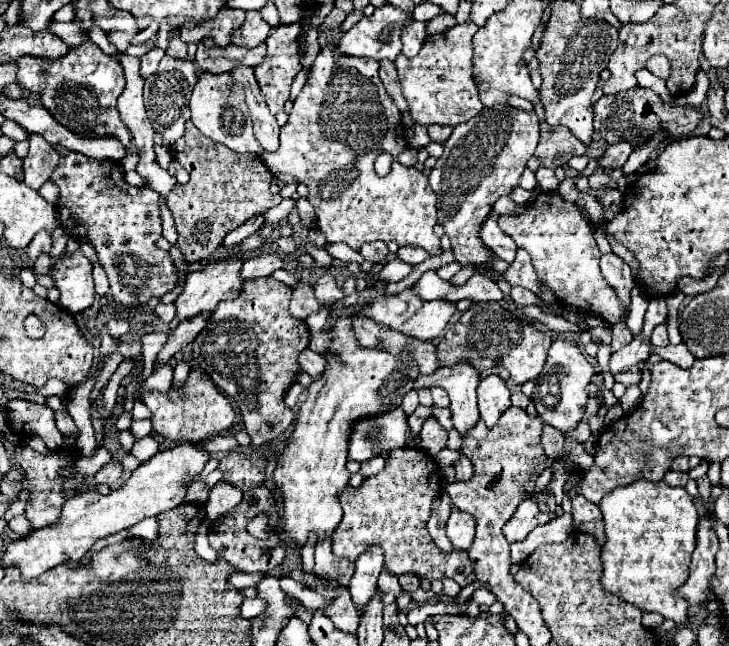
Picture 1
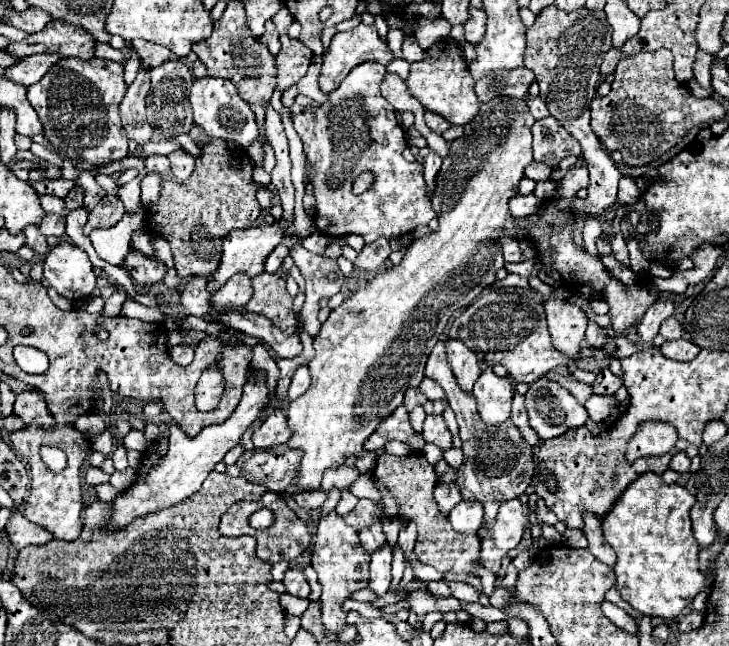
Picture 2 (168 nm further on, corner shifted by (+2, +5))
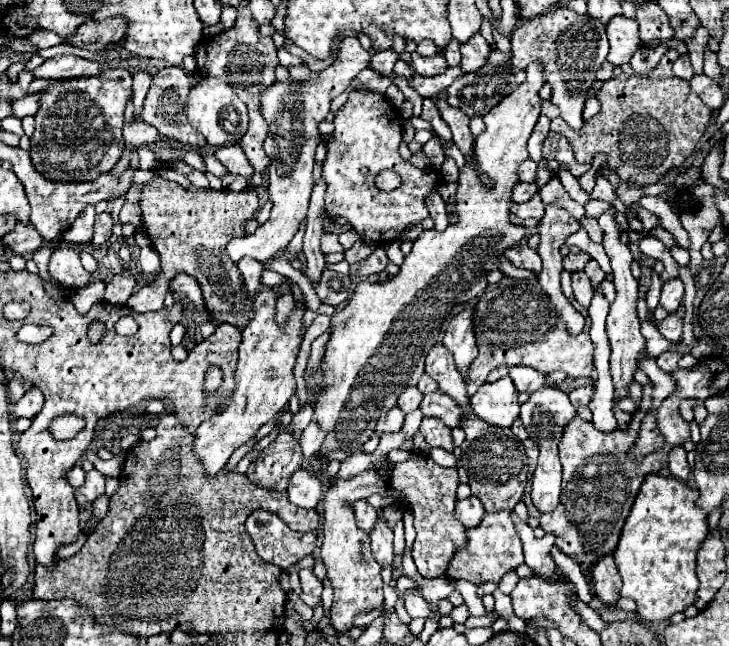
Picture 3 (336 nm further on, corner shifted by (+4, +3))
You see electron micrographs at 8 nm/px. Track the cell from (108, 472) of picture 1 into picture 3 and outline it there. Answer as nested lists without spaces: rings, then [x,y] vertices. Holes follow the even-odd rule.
[[[74,465],[68,473],[66,473],[66,481],[76,489],[76,487],[80,487],[82,483],[84,483],[84,469],[82,467],[78,467],[78,465]]]

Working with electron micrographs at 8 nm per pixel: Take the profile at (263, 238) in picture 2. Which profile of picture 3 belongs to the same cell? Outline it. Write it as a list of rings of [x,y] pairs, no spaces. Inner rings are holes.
[[[356,37],[342,39],[342,47],[338,53],[338,59],[324,71],[316,73],[316,81],[308,83],[300,89],[300,95],[296,95],[296,89],[288,85],[288,79],[276,79],[284,83],[270,85],[260,95],[260,109],[268,123],[268,139],[264,141],[266,155],[270,157],[268,165],[268,195],[274,203],[268,223],[260,225],[254,235],[248,237],[236,237],[228,243],[228,255],[234,263],[238,263],[244,255],[252,255],[260,263],[270,261],[280,249],[284,249],[292,237],[298,231],[300,221],[306,217],[308,203],[310,203],[310,191],[314,185],[312,179],[312,167],[314,167],[314,153],[322,139],[322,133],[318,131],[318,125],[326,119],[330,113],[330,103],[336,95],[340,95],[350,81],[368,67],[370,53],[362,49],[360,41]]]

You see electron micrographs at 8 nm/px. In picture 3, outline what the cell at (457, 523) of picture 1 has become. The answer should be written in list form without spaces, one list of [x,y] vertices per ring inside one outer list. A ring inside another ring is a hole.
[[[468,497],[462,501],[456,501],[456,519],[464,525],[464,527],[474,527],[480,525],[482,517],[484,517],[484,507],[480,503],[478,497]]]

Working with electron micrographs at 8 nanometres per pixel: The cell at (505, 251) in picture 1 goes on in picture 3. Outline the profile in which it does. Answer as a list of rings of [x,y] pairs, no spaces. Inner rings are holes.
[[[526,243],[516,245],[516,247],[508,249],[508,251],[504,251],[504,255],[506,255],[516,267],[524,267],[524,269],[536,273],[536,275],[540,275],[540,271],[542,271],[540,255],[538,255],[534,249],[530,249]]]

